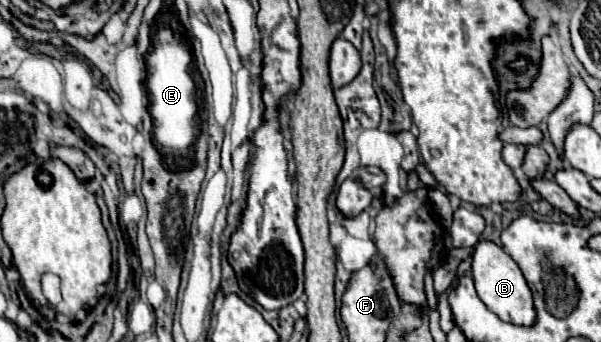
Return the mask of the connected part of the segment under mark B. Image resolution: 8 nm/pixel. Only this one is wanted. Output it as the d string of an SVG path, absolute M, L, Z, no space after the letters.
M478 242L472 256L472 276L474 276L474 284L480 300L500 320L518 324L518 326L532 326L536 322L536 306L532 300L532 290L528 288L522 270L504 252L504 248L500 248L494 242Z

